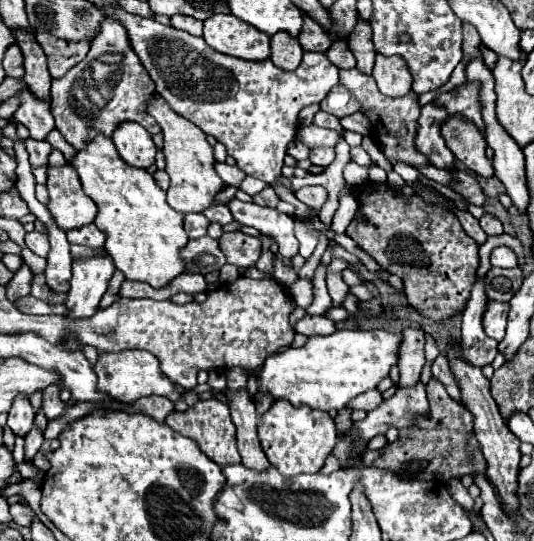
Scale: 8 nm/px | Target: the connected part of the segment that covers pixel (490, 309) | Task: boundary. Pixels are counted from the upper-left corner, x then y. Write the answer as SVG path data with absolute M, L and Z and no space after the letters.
M488 301L486 313L484 313L484 331L488 337L502 341L504 331L506 331L506 321L508 321L508 311L510 305L502 301Z

